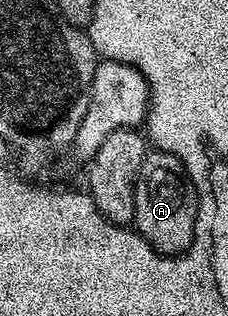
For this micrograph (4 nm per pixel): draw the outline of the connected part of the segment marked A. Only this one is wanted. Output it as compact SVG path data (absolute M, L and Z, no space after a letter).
M150 151L137 175L135 215L132 218L136 232L162 256L179 256L193 244L198 203L197 188L189 181L188 170L183 166L183 162L179 162L179 158L175 158L174 152Z

